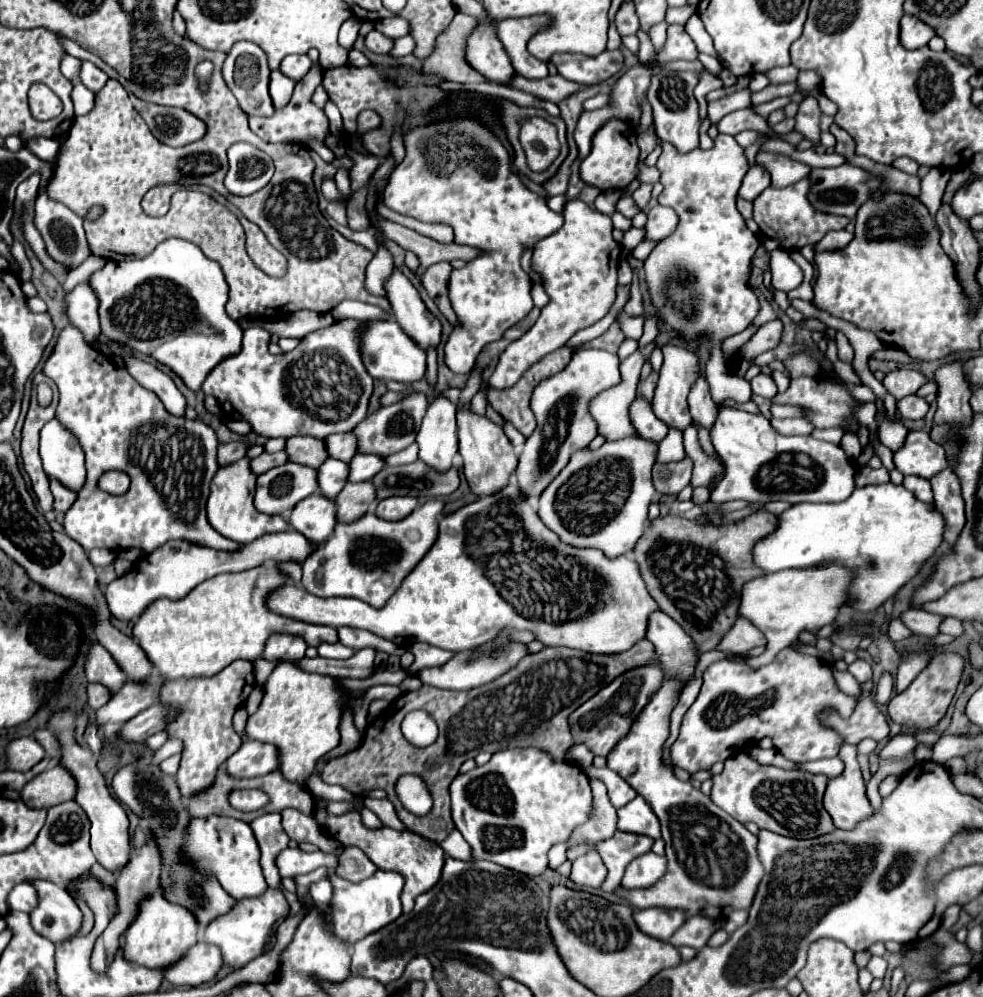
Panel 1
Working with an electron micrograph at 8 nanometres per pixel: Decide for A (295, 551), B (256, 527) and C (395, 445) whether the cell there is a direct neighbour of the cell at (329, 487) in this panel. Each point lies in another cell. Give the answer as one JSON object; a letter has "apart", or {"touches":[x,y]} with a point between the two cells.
{"A":"apart","B":"apart","C":"apart"}

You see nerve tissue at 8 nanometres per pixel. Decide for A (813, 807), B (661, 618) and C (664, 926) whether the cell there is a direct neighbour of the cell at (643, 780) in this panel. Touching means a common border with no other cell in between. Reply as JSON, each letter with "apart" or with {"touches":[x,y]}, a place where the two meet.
{"A":{"touches":[726,811]},"B":{"touches":[676,673]},"C":{"touches":[683,912]}}

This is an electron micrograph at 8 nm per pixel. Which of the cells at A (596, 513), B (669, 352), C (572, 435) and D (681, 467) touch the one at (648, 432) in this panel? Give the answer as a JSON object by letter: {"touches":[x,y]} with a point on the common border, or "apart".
{"A":{"touches":[647,439]},"B":{"touches":[657,417]},"C":"apart","D":"apart"}

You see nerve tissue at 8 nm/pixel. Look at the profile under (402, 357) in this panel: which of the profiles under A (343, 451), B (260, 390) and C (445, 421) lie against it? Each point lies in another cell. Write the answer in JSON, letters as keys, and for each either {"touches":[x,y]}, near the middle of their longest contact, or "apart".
{"A":"apart","B":{"touches":[360,356]},"C":"apart"}

